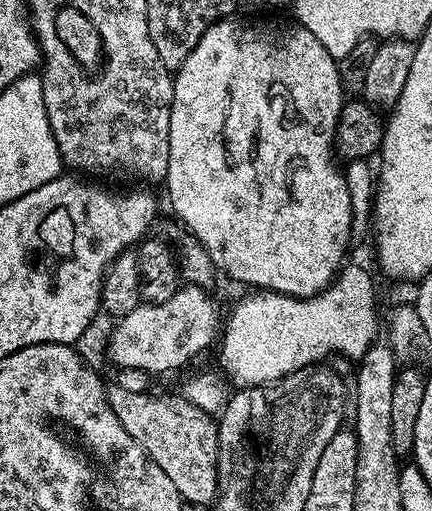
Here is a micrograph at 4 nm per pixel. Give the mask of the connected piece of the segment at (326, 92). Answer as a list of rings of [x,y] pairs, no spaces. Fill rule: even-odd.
[[[223,18],[215,22],[208,30],[204,30],[204,34],[195,42],[195,48],[188,54],[188,58],[184,58],[184,62],[173,73],[174,101],[170,107],[168,170],[166,171],[164,187],[166,187],[167,194],[170,195],[170,204],[174,207],[175,214],[182,219],[182,224],[186,227],[185,231],[193,236],[200,246],[204,246],[204,250],[208,250],[215,269],[221,275],[223,272],[224,275],[231,276],[238,284],[247,284],[250,287],[247,289],[279,292],[282,296],[297,298],[314,296],[317,292],[322,292],[328,287],[330,281],[338,275],[344,261],[347,259],[347,257],[345,258],[346,247],[350,244],[350,238],[352,239],[351,221],[354,219],[354,214],[348,186],[345,184],[343,176],[343,169],[341,167],[338,169],[334,165],[334,162],[336,163],[335,136],[337,134],[337,122],[344,105],[342,76],[338,73],[338,64],[339,61],[336,57],[328,54],[328,50],[324,46],[320,46],[320,38],[316,38],[316,34],[312,34],[312,30],[308,30],[303,24],[297,22],[273,24],[270,18]],[[236,100],[240,102],[238,110],[242,110],[244,102],[246,102],[246,114],[248,114],[248,120],[254,120],[254,130],[256,128],[260,130],[262,126],[270,126],[270,128],[274,126],[276,130],[272,130],[272,132],[274,132],[274,138],[276,138],[276,146],[288,146],[288,152],[294,152],[294,166],[292,166],[292,170],[288,170],[288,176],[290,176],[288,184],[290,186],[280,190],[280,192],[284,192],[282,198],[288,200],[286,204],[280,204],[280,202],[274,204],[276,198],[272,198],[272,204],[270,204],[270,198],[262,200],[260,196],[254,196],[254,202],[250,204],[250,202],[246,202],[246,198],[242,198],[238,202],[238,196],[224,196],[224,190],[228,190],[228,188],[224,188],[224,156],[222,156],[222,152],[218,154],[216,150],[214,150],[214,154],[208,152],[208,142],[200,142],[200,138],[216,138],[218,136],[218,130],[220,130],[220,124],[222,124],[222,118],[224,118],[224,106],[220,106],[220,104],[222,102],[230,104],[230,102],[236,102]]]

